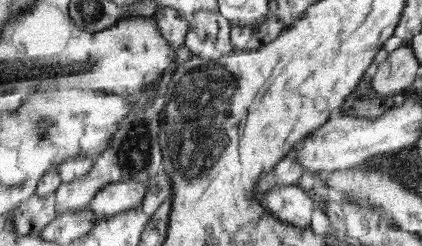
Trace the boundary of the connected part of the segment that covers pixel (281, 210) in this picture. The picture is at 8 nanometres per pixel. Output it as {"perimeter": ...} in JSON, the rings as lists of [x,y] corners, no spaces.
{"perimeter":[[[297,184],[273,188],[261,202],[282,222],[288,222],[296,228],[308,228],[312,224],[314,202]]]}

